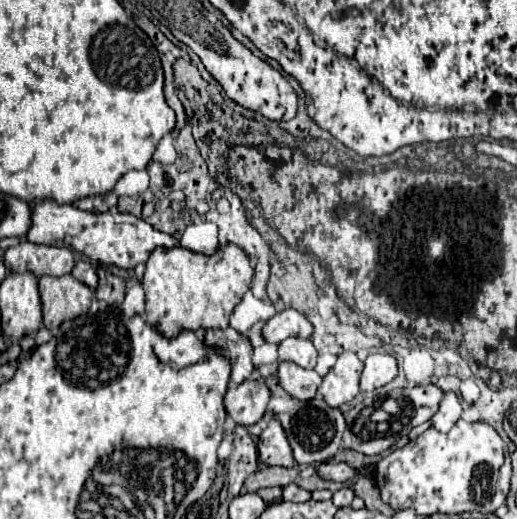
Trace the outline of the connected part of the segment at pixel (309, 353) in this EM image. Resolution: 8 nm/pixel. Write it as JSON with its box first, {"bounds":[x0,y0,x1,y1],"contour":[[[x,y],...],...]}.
{"bounds":[278,338,318,368],"contour":[[[286,338],[278,344],[280,360],[296,362],[302,368],[314,368],[318,352],[310,338]]]}

